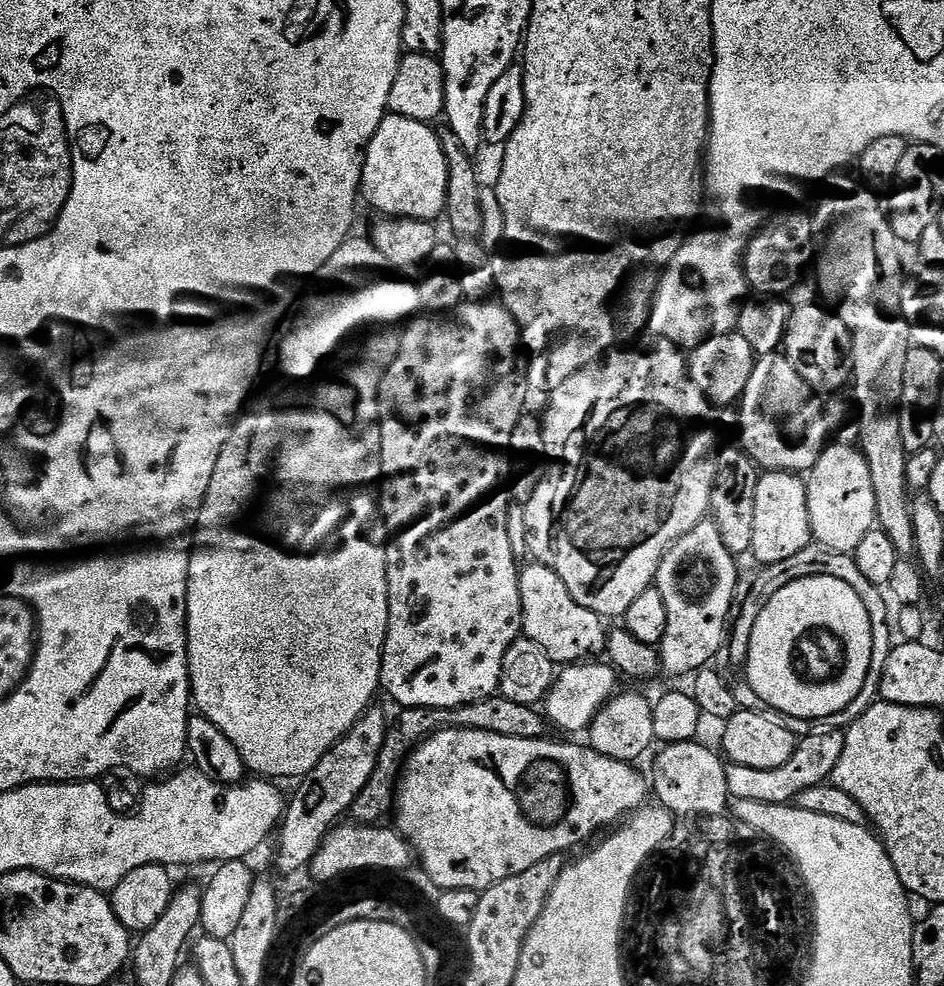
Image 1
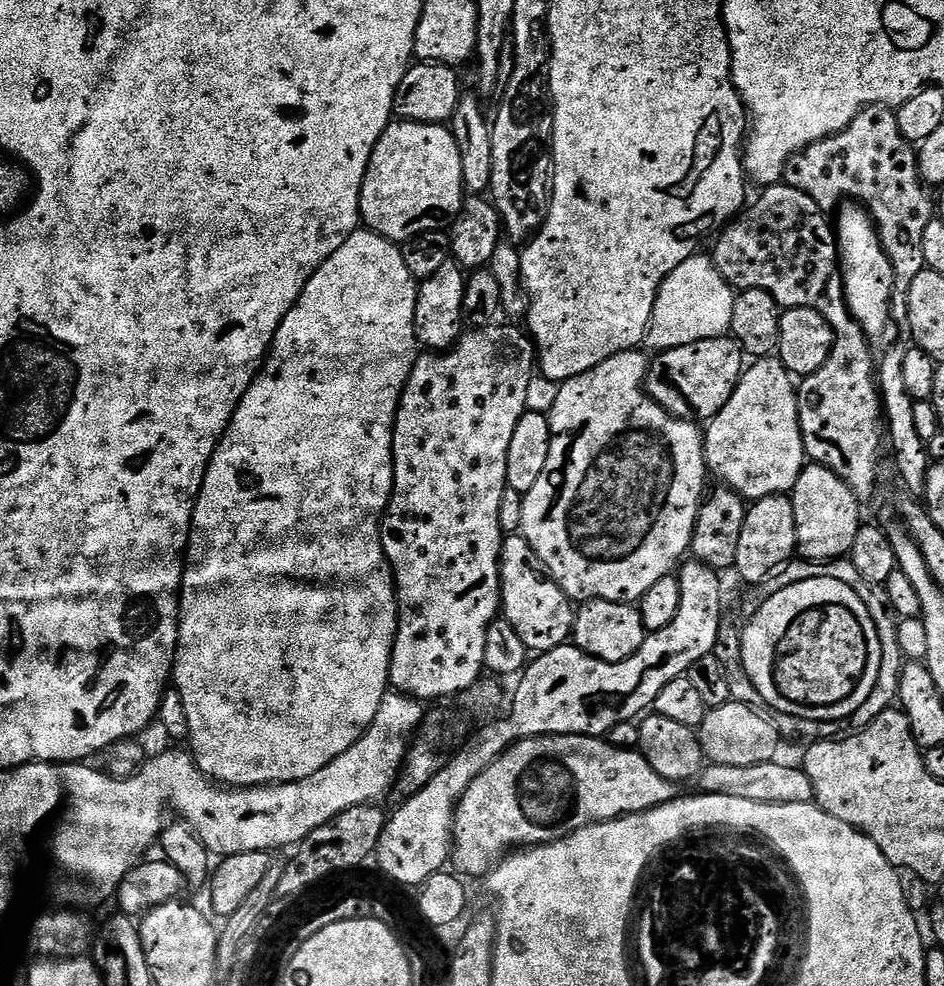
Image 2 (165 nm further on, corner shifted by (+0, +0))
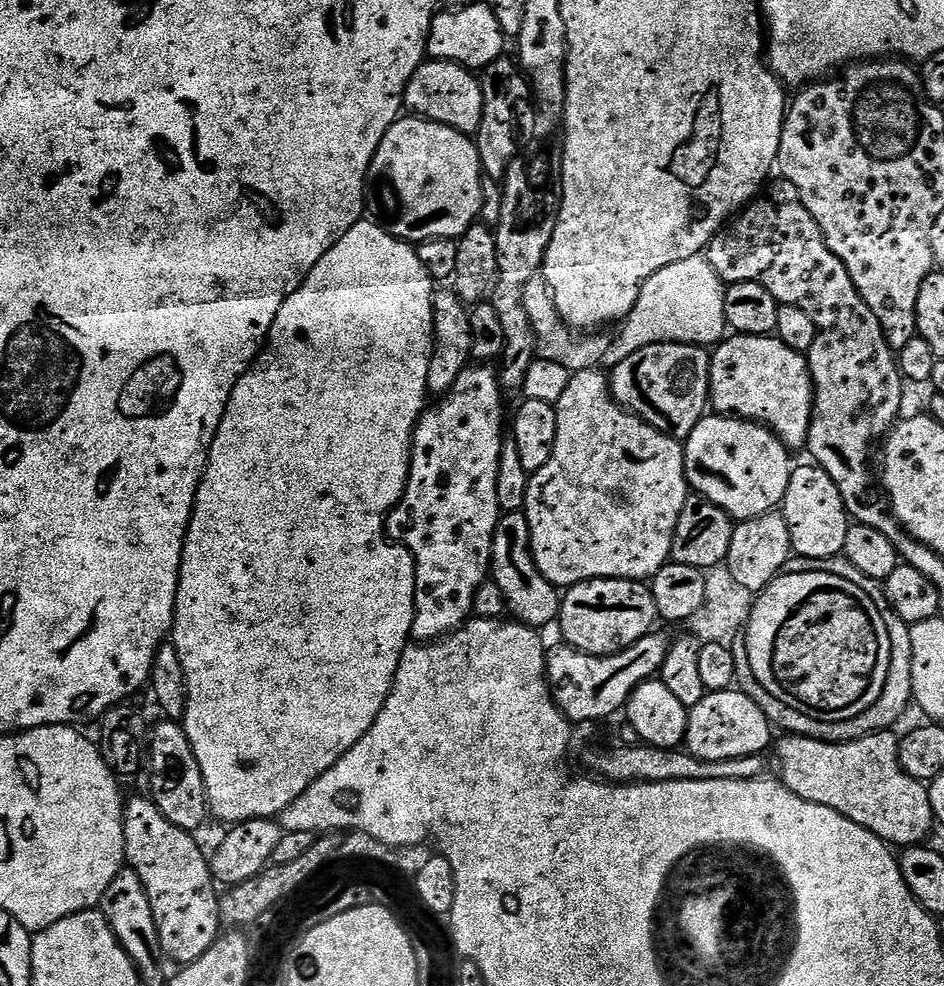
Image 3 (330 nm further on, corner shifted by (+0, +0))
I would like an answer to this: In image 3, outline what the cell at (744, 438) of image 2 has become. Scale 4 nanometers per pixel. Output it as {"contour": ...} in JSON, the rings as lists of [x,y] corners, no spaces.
{"contour":[[[708,414],[694,426],[683,445],[689,489],[726,510],[733,521],[753,520],[783,505],[794,461],[788,457],[789,449],[764,425]]]}

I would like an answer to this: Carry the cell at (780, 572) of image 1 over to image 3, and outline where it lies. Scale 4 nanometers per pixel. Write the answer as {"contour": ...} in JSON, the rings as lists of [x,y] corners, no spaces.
{"contour":[[[904,624],[901,628],[892,630],[890,634],[890,670],[886,674],[886,686],[882,690],[878,702],[874,702],[874,706],[870,706],[870,710],[862,710],[862,714],[858,714],[854,718],[846,718],[842,722],[822,722],[814,718],[806,718],[806,714],[801,714],[799,710],[793,710],[791,706],[786,706],[786,702],[774,698],[774,694],[770,694],[770,690],[766,690],[762,686],[762,682],[758,682],[754,670],[747,666],[737,667],[735,687],[739,691],[745,692],[762,710],[762,714],[766,714],[768,721],[779,731],[781,728],[784,734],[805,736],[818,742],[845,744],[846,742],[861,740],[867,736],[873,736],[876,732],[887,732],[895,729],[895,724],[907,714],[908,707],[910,709],[913,707],[913,658],[914,646],[910,646],[910,627]]]}

